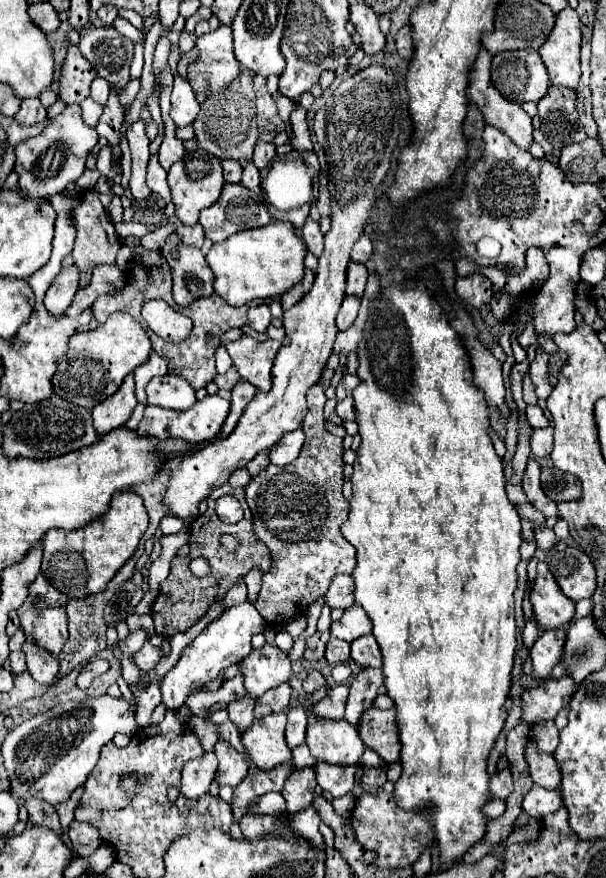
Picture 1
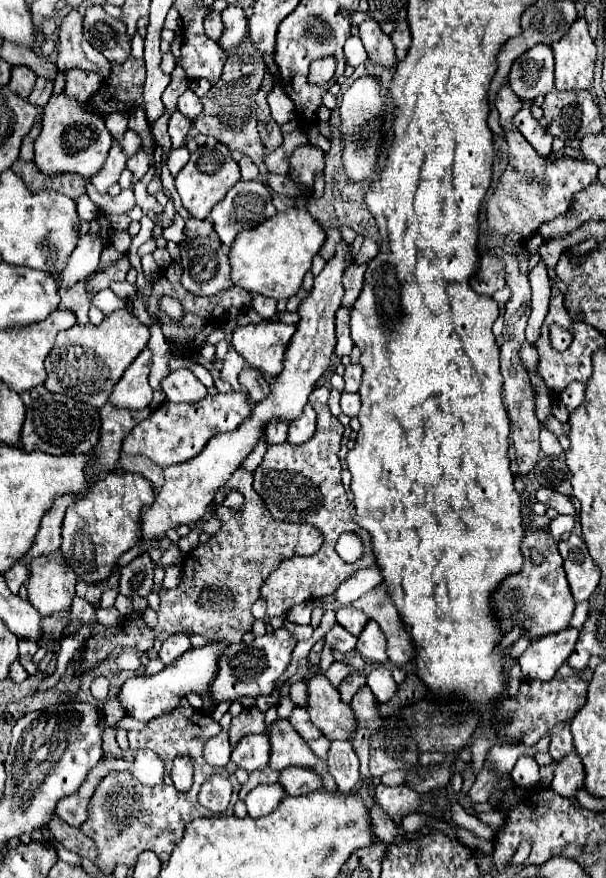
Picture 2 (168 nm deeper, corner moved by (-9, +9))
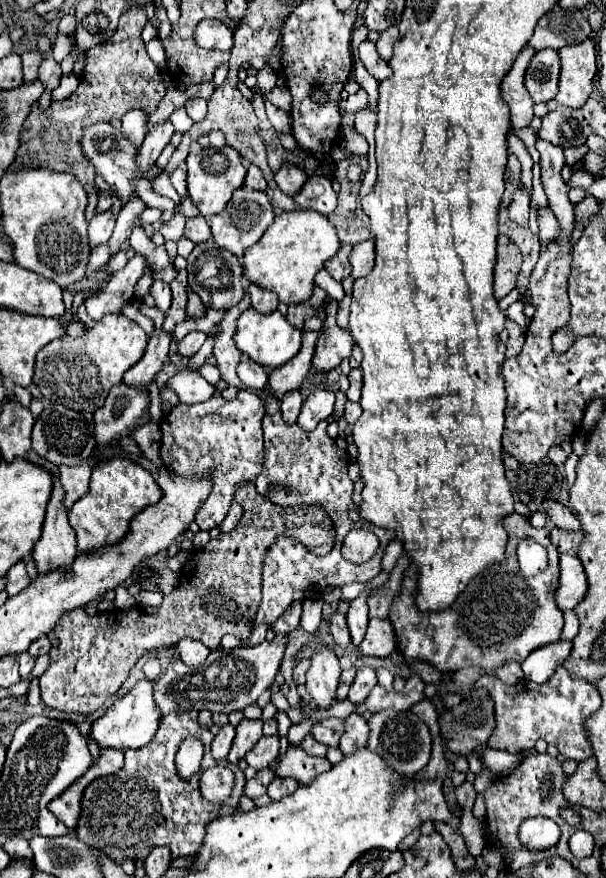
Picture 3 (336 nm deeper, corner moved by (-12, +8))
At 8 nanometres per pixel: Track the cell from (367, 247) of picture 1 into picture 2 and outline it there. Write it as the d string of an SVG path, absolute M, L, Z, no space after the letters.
M365 239L363 245L361 245L361 249L355 253L355 263L357 265L369 263L377 253L379 253L379 245L375 241L371 241L371 239Z

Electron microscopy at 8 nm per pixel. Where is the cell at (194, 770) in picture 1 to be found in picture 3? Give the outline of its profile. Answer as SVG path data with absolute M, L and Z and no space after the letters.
M232 724L222 726L222 730L218 732L218 736L212 742L212 756L216 760L226 760L230 746L232 746L232 740L234 740L234 726Z

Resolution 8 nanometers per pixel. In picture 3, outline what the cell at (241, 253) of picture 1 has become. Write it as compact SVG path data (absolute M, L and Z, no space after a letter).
M292 210L282 212L268 226L260 242L250 246L242 256L242 276L258 284L260 288L272 290L278 294L284 304L300 304L306 302L314 288L314 274L324 266L328 258L332 258L340 248L340 240L336 236L334 226L316 210Z

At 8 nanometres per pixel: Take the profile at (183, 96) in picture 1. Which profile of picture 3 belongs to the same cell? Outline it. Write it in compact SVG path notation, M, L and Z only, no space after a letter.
M192 98L186 102L186 112L194 122L204 120L206 116L206 100L204 98Z

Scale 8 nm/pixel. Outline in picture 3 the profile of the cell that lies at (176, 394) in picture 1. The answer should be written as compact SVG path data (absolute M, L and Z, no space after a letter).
M182 370L176 376L172 376L168 380L166 388L172 390L182 404L198 404L198 402L204 402L204 400L212 398L212 394L216 390L198 372L190 372L190 370Z

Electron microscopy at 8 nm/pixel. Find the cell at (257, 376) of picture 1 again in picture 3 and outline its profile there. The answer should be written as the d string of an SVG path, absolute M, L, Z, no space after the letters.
M248 308L238 318L238 328L234 334L234 342L236 342L238 350L270 370L278 368L278 366L286 364L290 358L294 358L300 350L300 340L302 340L302 330L296 330L278 310L272 314L260 314L254 308Z

